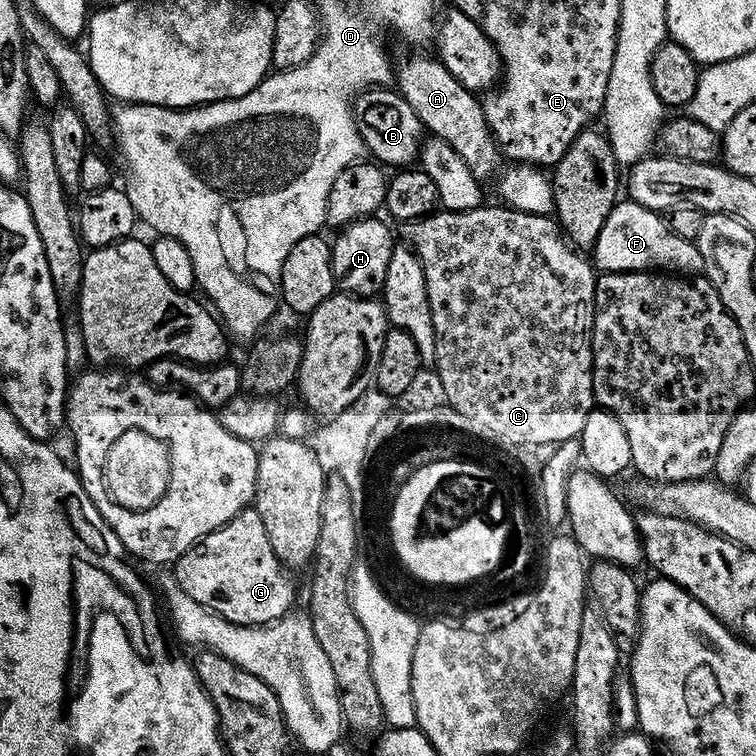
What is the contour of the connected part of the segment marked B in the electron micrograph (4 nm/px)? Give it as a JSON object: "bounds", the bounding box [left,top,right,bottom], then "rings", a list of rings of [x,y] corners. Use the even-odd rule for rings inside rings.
{"bounds":[351,88,426,168],"rings":[[[376,88],[361,93],[353,101],[351,119],[359,132],[363,147],[370,150],[375,161],[381,165],[394,166],[393,168],[406,168],[417,161],[426,129],[403,96],[395,91],[384,91],[388,90]]]}

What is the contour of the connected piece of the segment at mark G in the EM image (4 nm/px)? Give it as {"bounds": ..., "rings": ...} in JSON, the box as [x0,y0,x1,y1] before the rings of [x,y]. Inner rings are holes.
{"bounds":[174,510,296,628],"rings":[[[255,510],[240,512],[229,524],[222,526],[217,532],[211,532],[205,540],[195,544],[180,563],[175,565],[174,575],[182,590],[190,594],[194,602],[217,612],[231,624],[241,624],[243,628],[258,628],[276,623],[293,611],[292,603],[296,600],[292,580],[288,577],[291,575],[281,564],[278,554],[274,554],[270,534],[266,534],[266,526],[262,526],[262,518]]]}

